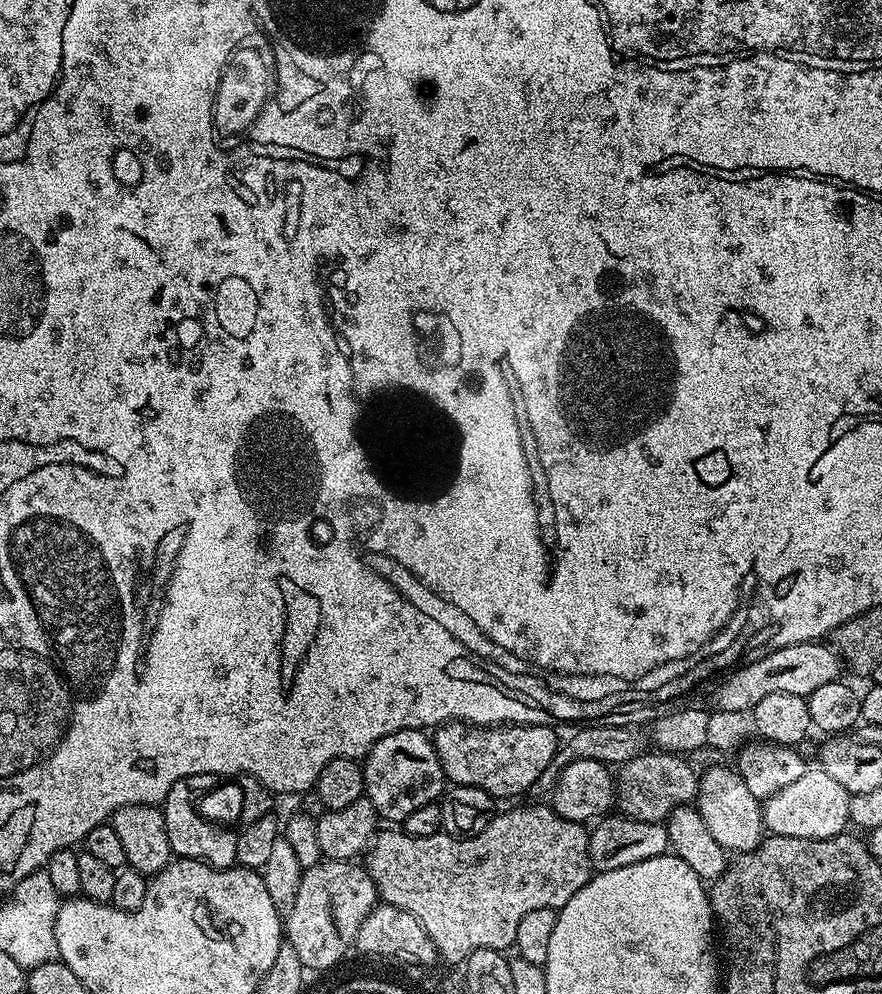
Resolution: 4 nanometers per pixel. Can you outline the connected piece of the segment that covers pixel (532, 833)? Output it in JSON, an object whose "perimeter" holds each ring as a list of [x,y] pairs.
{"perimeter":[[[544,806],[544,808],[512,808],[509,812],[497,811],[496,815],[492,817],[492,821],[486,826],[486,830],[482,830],[482,834],[474,834],[470,838],[462,838],[461,840],[457,836],[447,836],[443,830],[430,838],[414,838],[402,830],[381,831],[366,853],[366,859],[368,859],[366,867],[376,887],[377,897],[383,903],[398,906],[398,910],[406,910],[406,914],[414,914],[414,918],[418,918],[418,922],[422,922],[422,930],[426,930],[426,934],[430,934],[439,959],[441,961],[449,960],[450,963],[458,963],[457,965],[459,965],[461,962],[467,961],[468,956],[474,954],[474,950],[482,950],[483,948],[511,949],[516,943],[518,926],[522,923],[522,918],[526,918],[526,914],[530,914],[530,910],[542,910],[543,908],[558,910],[562,906],[566,906],[566,902],[570,902],[570,898],[574,898],[574,894],[578,894],[578,890],[582,890],[582,886],[586,886],[586,882],[594,875],[594,869],[590,862],[588,833],[589,829],[584,824],[562,818],[548,806]]]}

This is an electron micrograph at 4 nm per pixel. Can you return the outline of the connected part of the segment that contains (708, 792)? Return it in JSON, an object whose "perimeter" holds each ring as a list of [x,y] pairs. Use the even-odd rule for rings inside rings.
{"perimeter":[[[708,768],[698,776],[700,785],[696,791],[695,808],[702,814],[702,822],[714,834],[714,839],[729,853],[753,852],[766,835],[761,801],[750,794],[739,771],[732,768]]]}

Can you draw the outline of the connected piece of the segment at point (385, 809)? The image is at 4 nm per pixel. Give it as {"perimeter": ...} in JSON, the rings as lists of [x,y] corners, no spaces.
{"perimeter":[[[419,728],[398,730],[379,740],[363,757],[364,796],[372,803],[381,821],[403,822],[427,804],[437,803],[446,791],[444,771],[438,762],[432,736]]]}

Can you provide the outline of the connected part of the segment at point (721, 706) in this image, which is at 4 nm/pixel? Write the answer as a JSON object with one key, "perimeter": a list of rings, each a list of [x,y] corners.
{"perimeter":[[[824,642],[772,648],[765,656],[760,656],[749,664],[743,664],[741,663],[739,667],[725,675],[722,690],[714,703],[715,707],[725,714],[747,713],[769,694],[798,694],[806,698],[814,694],[814,690],[826,686],[826,682],[834,682],[842,676],[840,673],[842,661],[839,652],[835,647]]]}

